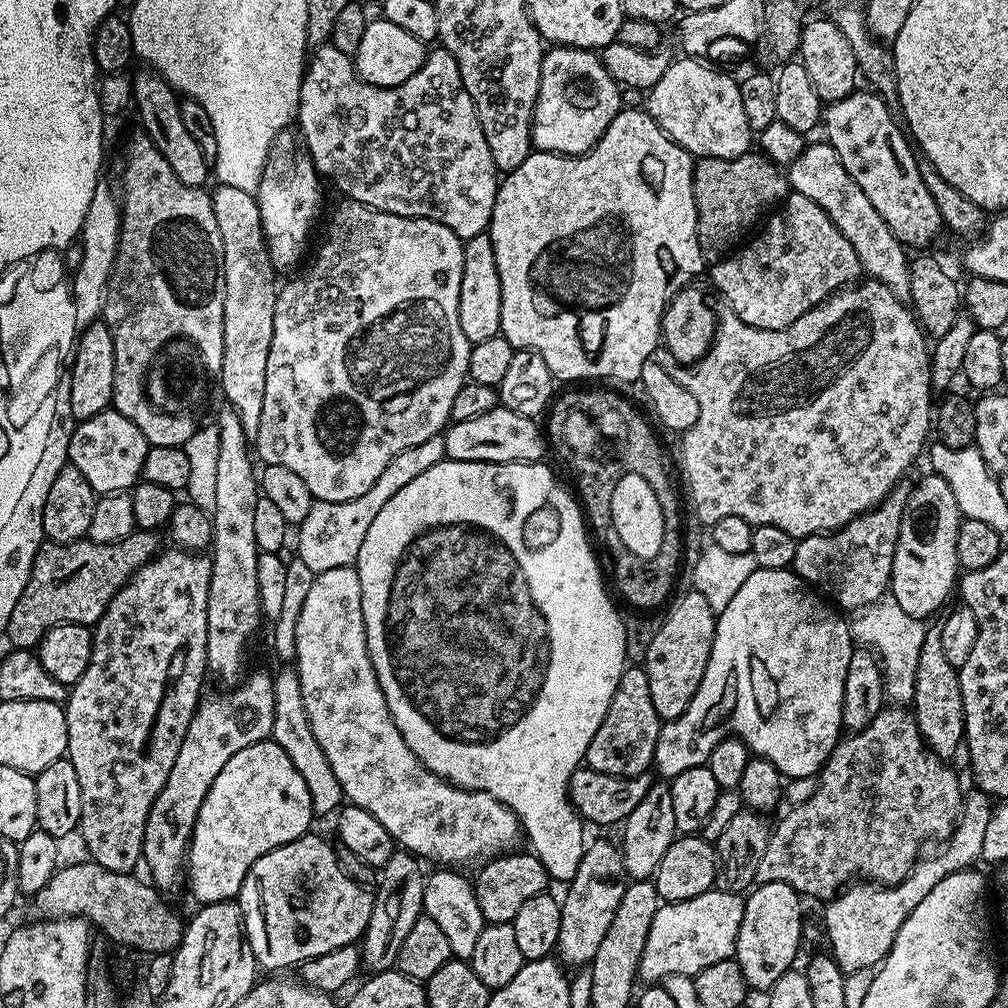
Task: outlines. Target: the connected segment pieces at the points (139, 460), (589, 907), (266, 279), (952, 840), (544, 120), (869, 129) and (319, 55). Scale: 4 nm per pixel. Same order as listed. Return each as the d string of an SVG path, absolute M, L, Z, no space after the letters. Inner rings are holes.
M109 408L77 423L68 447L68 459L82 472L95 493L108 495L110 492L127 491L139 481L149 447L145 435L134 422Z
M596 840L593 844L591 841L578 862L574 878L567 881L568 893L560 900L560 929L555 946L560 964L572 970L591 965L594 954L598 954L598 946L602 946L602 938L606 938L606 930L610 930L610 922L614 922L614 910L618 910L618 902L622 902L625 887L621 845L608 840Z
M219 183L216 190L211 191L214 216L219 226L223 244L223 352L222 362L218 369L220 386L224 400L235 410L242 420L243 430L250 442L258 436L261 426L263 399L266 388L266 365L269 357L270 341L274 332L274 306L277 305L278 273L273 266L262 226L261 210L253 193L235 189Z
M972 790L967 793L962 805L962 815L956 829L943 845L944 852L937 856L925 855L917 860L912 871L900 884L877 886L872 882L856 882L827 901L824 912L824 928L828 931L830 955L836 965L846 974L867 972L875 969L887 956L902 922L946 878L955 872L962 872L973 867L981 859L986 830L992 821L994 811L993 797L987 792ZM928 856L928 857L927 857Z
M549 47L540 67L540 85L532 119L533 149L537 152L557 152L563 156L583 156L602 138L610 122L621 110L622 89L595 51L586 48Z
M857 90L846 98L833 100L822 112L822 128L828 131L827 143L838 154L842 166L846 166L846 174L862 186L862 194L870 198L874 210L882 214L882 222L890 226L901 244L916 248L912 250L924 250L927 244L939 238L945 227L938 205L930 198L922 174L918 174L917 153L896 120L884 97L871 90Z
M331 42L324 44L321 48L313 51L310 56L310 63L304 70L304 81L300 87L300 110L298 113L298 125L300 132L304 135L304 144L308 147L307 159L311 167L315 168L321 177L330 179L336 183L336 188L345 197L351 198L366 205L367 208L377 208L380 212L389 212L399 216L417 216L423 220L433 220L466 241L479 232L485 231L492 221L494 210L494 198L498 187L498 173L494 166L494 158L490 158L490 146L486 146L486 134L482 134L482 126L478 122L478 114L466 86L462 82L462 74L458 70L458 62L442 47L437 47L437 52L429 51L424 58L424 65L406 82L402 82L393 88L379 88L368 84L360 79L356 73L356 65L353 57L342 54Z

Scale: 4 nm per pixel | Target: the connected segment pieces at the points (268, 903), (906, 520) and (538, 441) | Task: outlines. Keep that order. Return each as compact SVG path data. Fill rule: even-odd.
M315 834L299 836L294 842L262 854L262 858L250 866L238 897L240 913L244 916L244 932L261 969L299 966L310 958L330 954L330 950L356 944L370 922L372 902L373 893L365 885L356 884L342 874L335 847Z
M927 474L915 485L911 485L908 493L908 501L906 502L906 510L902 518L902 530L898 534L898 546L894 550L894 566L892 567L892 582L890 585L890 594L897 600L898 605L906 610L906 614L910 614L915 620L921 622L927 621L927 616L932 616L944 603L948 600L948 595L953 595L954 589L958 584L958 573L961 571L960 563L958 562L958 526L961 522L960 507L958 502L954 502L954 490L950 490L950 482L946 482L946 478L937 476L935 474Z
M497 406L478 418L466 418L466 422L449 423L443 433L444 454L449 460L462 462L486 462L487 464L531 464L545 459L546 436L531 416L514 414L514 410Z

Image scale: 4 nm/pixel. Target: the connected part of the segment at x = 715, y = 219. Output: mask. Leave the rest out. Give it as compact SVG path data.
M756 150L743 152L729 160L709 156L697 159L692 170L692 181L698 218L698 246L708 262L722 260L729 255L790 191L787 175Z

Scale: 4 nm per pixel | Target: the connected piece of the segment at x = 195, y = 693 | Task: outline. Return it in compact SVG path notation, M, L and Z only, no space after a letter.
M169 547L152 557L114 594L92 631L92 653L85 673L67 693L64 717L68 751L66 758L78 774L82 790L82 814L78 836L88 847L90 860L108 871L133 871L144 854L144 831L150 806L158 798L166 777L178 758L178 746L186 738L190 718L196 713L208 672L206 658L207 598L212 561L207 555Z

